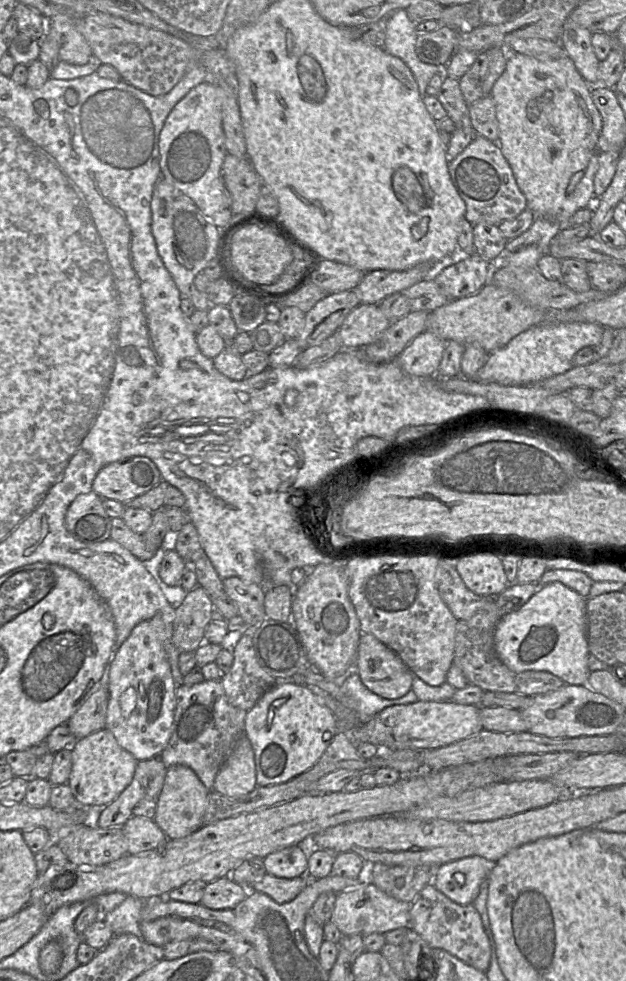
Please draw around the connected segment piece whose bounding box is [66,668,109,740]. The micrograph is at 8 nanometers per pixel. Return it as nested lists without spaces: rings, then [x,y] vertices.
[[[105,668],[105,673],[93,686],[87,700],[66,723],[77,740],[105,728],[108,702],[109,672]]]

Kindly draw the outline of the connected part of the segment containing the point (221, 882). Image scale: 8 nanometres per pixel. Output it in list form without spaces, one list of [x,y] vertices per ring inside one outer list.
[[[231,876],[221,877],[204,885],[201,904],[212,910],[231,909],[242,902],[248,895],[245,886],[231,879]]]

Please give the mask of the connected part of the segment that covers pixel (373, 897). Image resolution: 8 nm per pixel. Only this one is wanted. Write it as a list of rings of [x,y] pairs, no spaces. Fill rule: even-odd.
[[[370,881],[357,887],[339,892],[331,915],[332,921],[344,936],[372,933],[385,934],[397,928],[408,928],[410,924],[410,904],[397,900],[379,889]]]

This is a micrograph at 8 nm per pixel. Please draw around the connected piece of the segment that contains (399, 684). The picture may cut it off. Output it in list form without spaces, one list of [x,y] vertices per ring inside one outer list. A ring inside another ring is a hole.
[[[361,634],[355,665],[363,684],[383,698],[398,699],[411,690],[415,674],[392,649],[371,634]]]

